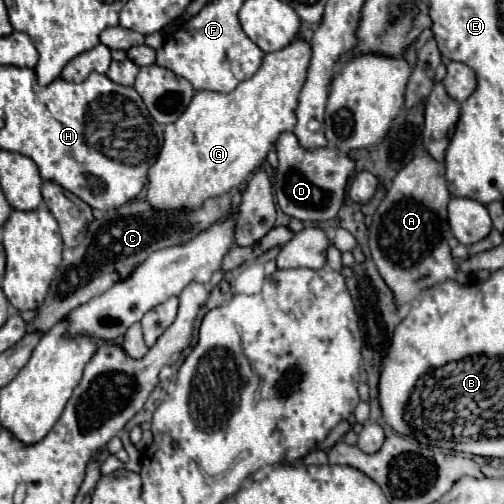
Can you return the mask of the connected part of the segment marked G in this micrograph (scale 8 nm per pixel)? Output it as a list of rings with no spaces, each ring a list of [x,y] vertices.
[[[297,37],[287,47],[265,53],[257,73],[251,79],[241,81],[231,93],[197,91],[185,113],[175,123],[165,125],[165,143],[155,165],[149,169],[147,201],[155,209],[193,209],[193,205],[201,205],[205,197],[217,197],[221,193],[229,193],[229,189],[237,189],[247,175],[267,159],[273,141],[281,133],[295,129],[295,107],[307,77],[309,59],[311,45],[303,37]]]

